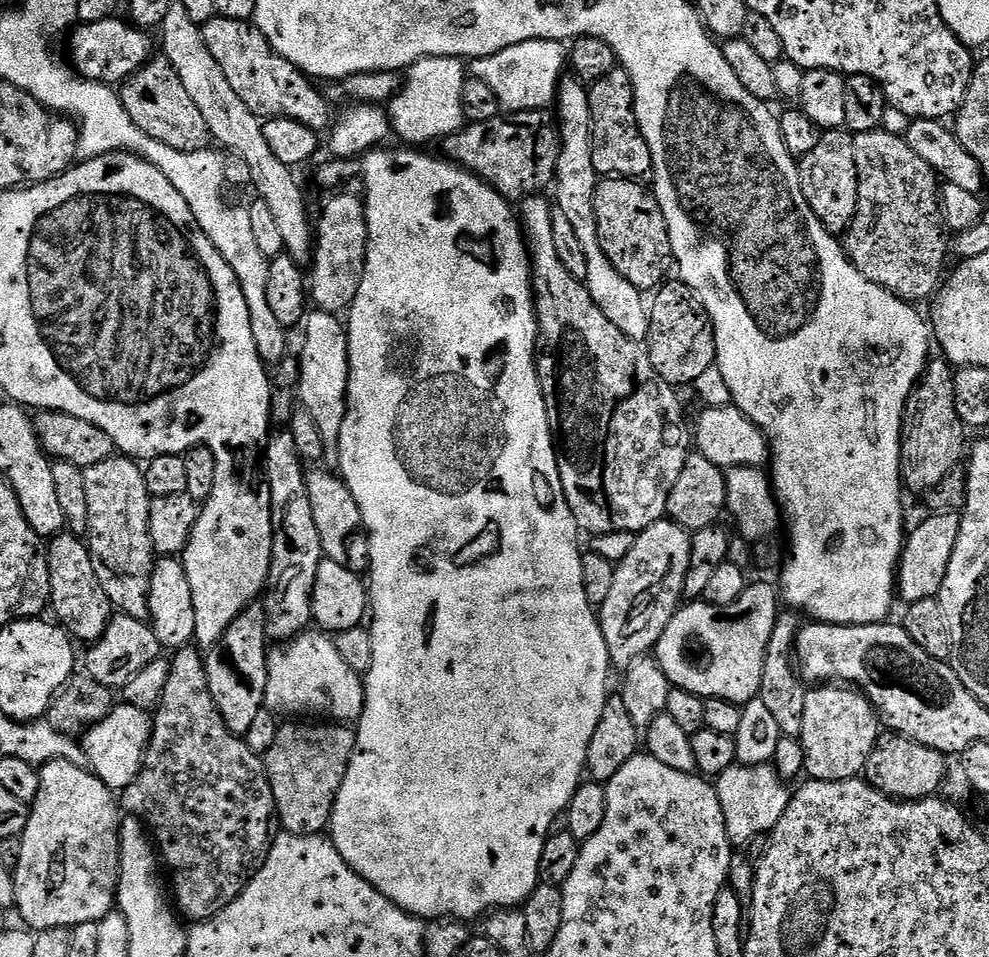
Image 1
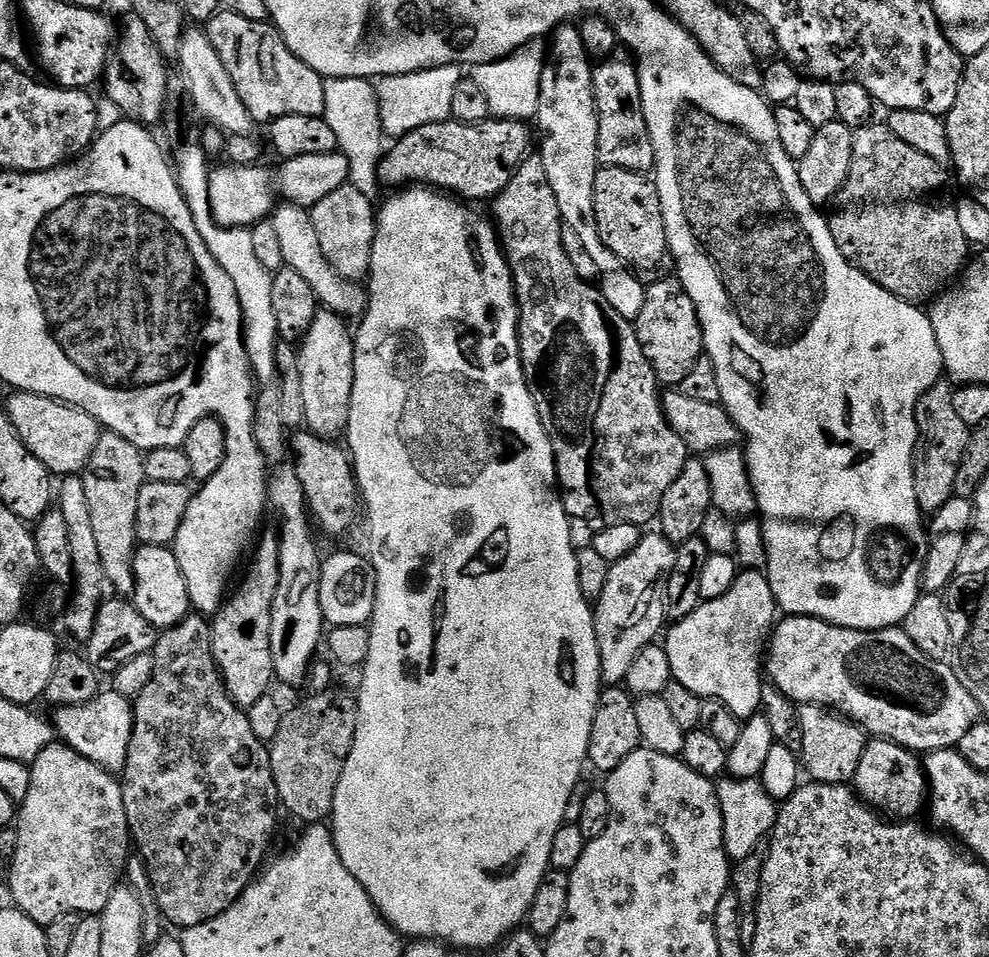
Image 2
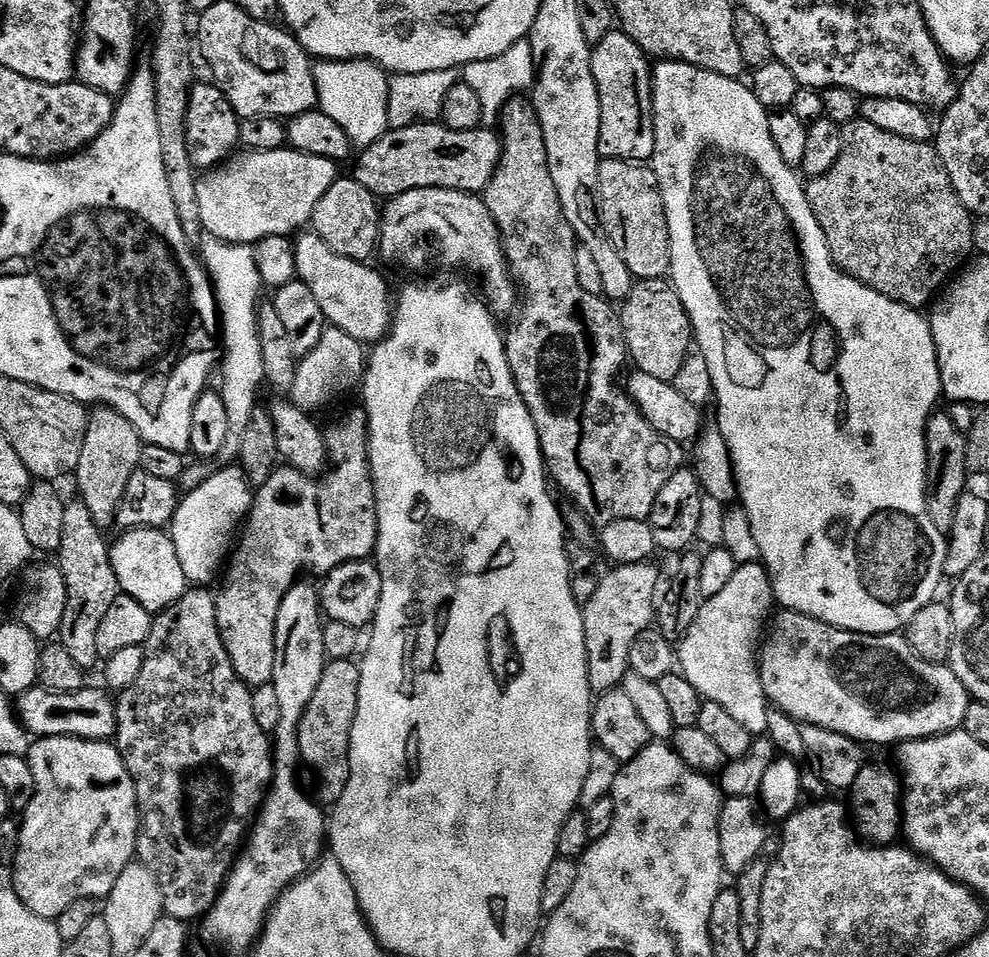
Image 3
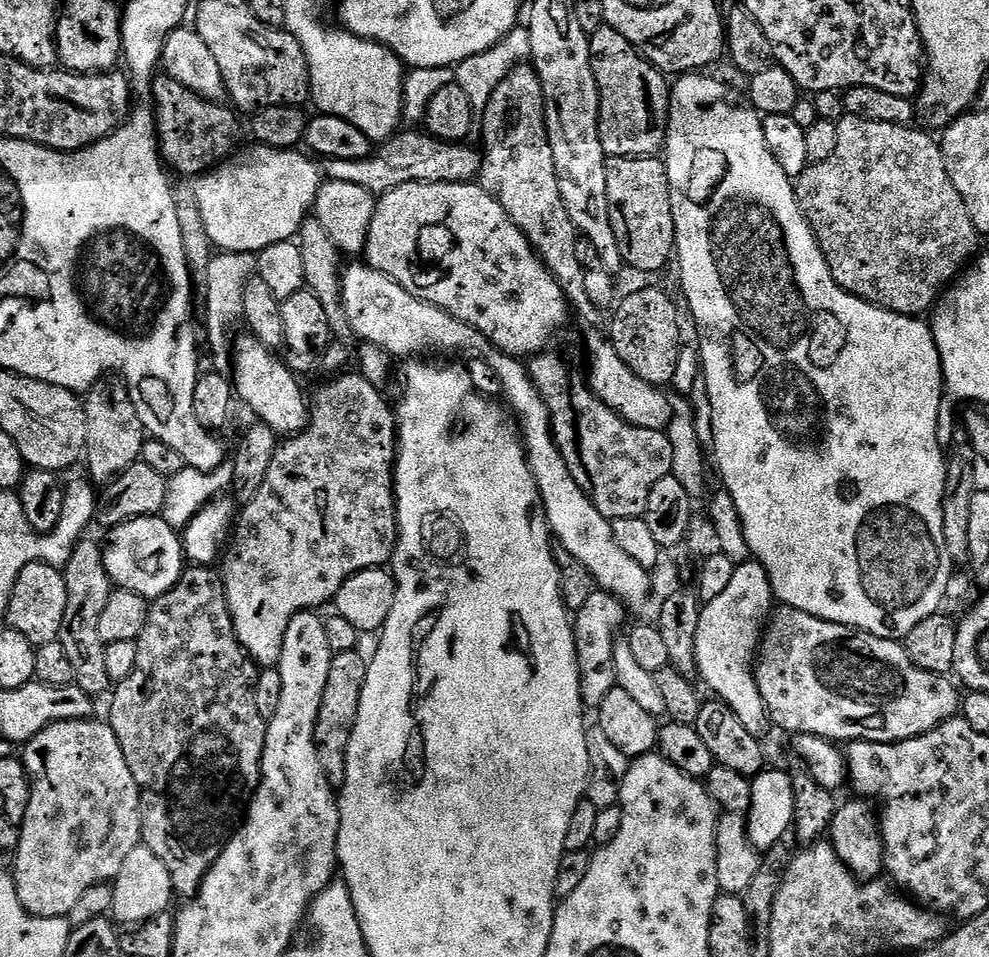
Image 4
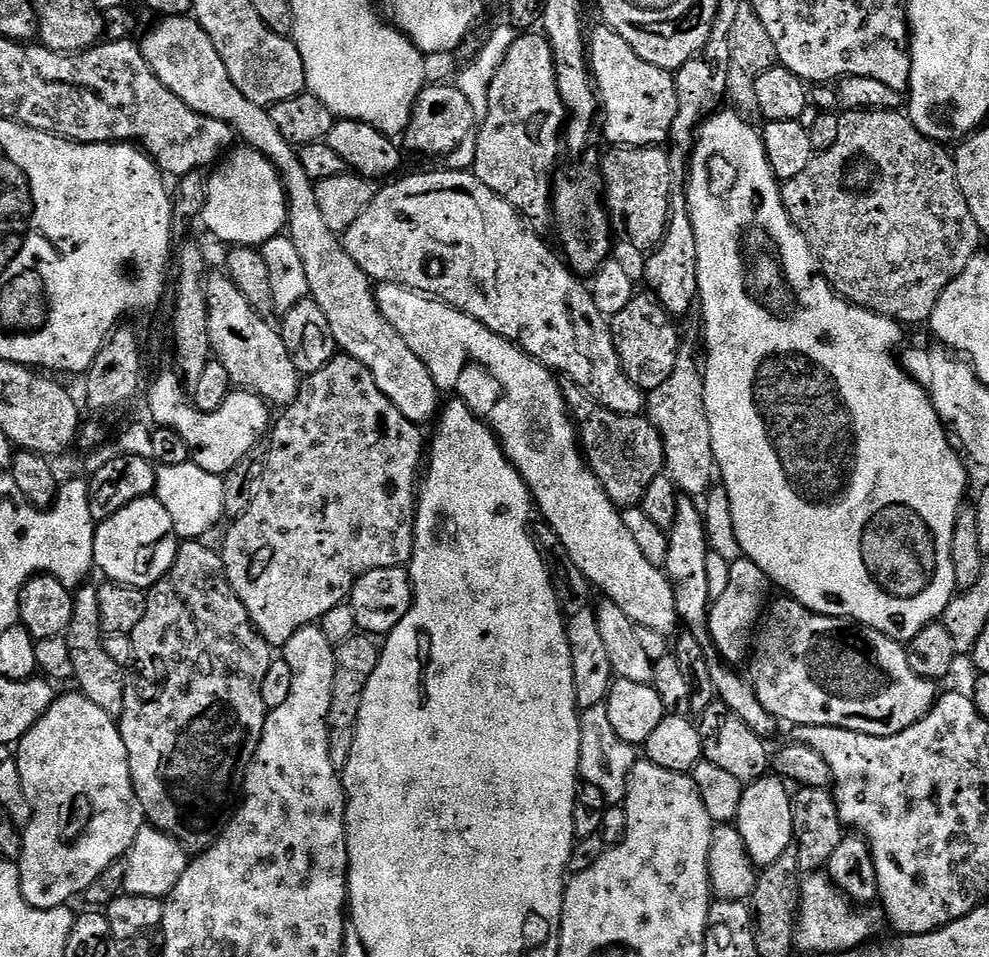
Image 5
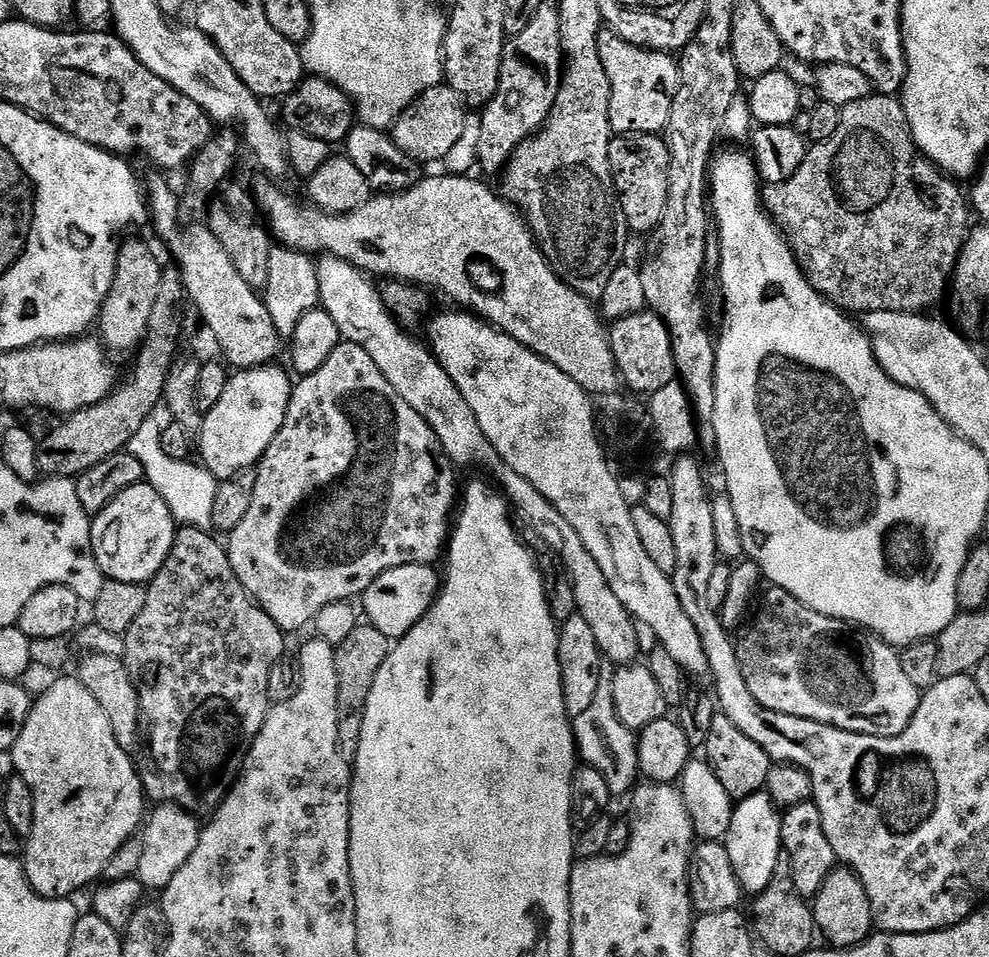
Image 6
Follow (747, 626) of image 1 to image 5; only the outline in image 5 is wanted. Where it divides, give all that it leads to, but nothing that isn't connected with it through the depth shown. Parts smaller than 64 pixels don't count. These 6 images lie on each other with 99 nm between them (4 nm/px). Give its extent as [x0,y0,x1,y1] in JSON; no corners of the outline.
[708,558,770,666]

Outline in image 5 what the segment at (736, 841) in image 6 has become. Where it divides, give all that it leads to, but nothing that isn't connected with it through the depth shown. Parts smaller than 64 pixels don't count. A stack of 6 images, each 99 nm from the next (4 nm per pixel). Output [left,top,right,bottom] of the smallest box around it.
[734,774,794,870]

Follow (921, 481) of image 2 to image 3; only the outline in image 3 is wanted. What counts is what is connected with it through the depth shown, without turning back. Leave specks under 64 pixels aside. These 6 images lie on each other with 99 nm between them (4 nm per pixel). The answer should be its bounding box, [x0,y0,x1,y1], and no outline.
[926,410,970,533]

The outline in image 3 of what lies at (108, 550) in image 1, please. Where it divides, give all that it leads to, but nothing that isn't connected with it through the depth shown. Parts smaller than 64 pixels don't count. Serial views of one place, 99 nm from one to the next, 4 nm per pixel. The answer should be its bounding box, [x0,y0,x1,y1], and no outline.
[74,406,141,529]

